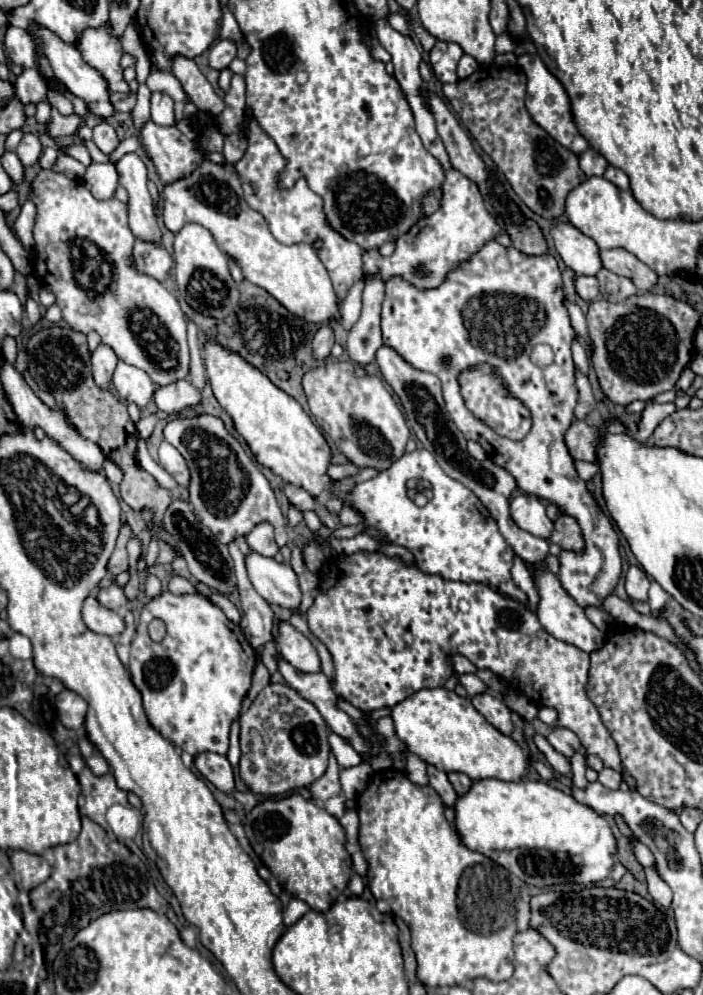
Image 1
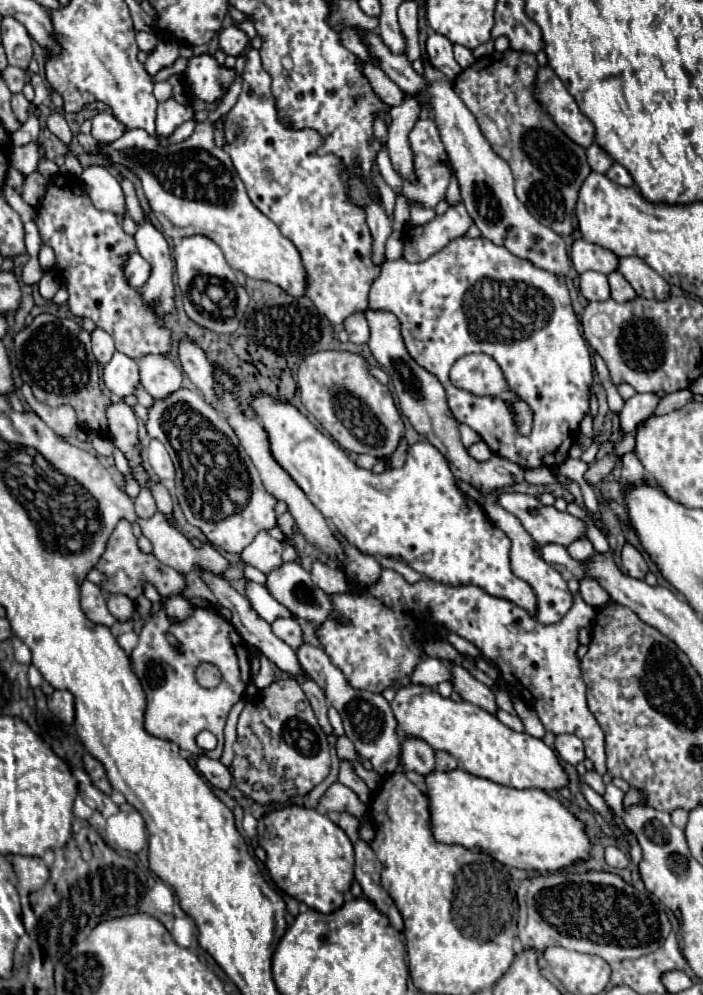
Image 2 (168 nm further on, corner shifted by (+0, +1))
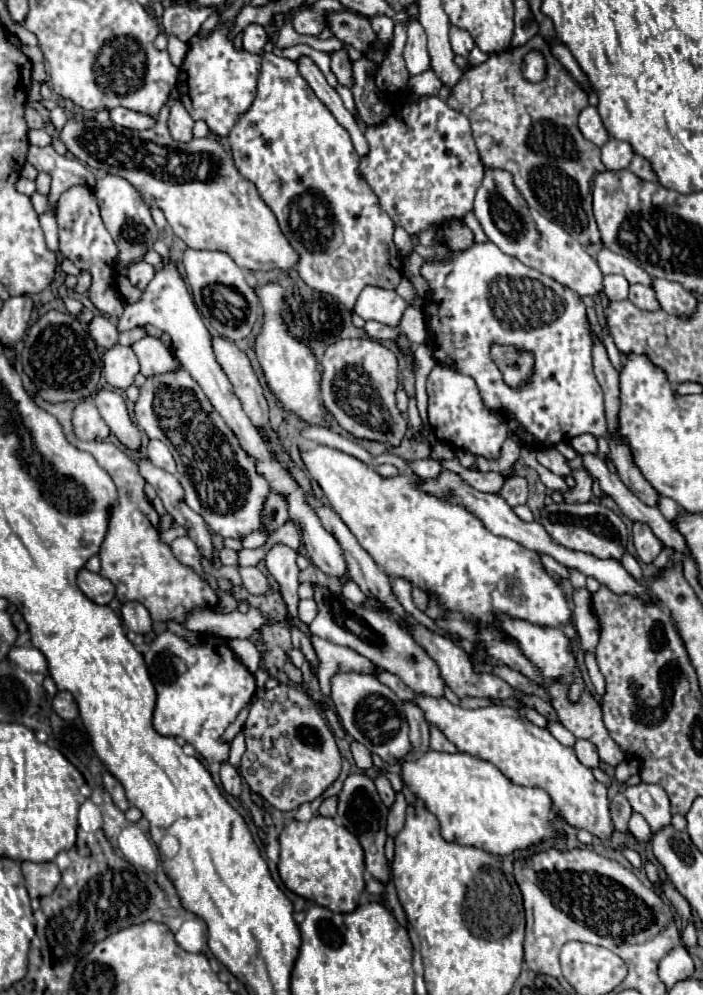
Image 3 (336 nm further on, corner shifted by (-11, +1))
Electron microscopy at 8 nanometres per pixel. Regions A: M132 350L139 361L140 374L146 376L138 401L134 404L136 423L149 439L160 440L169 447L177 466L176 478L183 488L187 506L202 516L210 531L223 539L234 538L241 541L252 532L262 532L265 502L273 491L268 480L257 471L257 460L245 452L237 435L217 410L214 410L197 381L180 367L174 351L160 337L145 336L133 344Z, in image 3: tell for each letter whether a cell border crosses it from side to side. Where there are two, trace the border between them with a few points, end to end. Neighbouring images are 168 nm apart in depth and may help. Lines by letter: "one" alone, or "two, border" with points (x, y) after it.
A: two, border (180, 367), (174, 372), (156, 373), (146, 377)

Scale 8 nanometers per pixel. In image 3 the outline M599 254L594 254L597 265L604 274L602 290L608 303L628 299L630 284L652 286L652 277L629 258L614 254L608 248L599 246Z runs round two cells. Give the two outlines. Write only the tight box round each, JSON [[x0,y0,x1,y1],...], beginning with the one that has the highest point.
[[594,246,652,286],[602,275,630,303]]

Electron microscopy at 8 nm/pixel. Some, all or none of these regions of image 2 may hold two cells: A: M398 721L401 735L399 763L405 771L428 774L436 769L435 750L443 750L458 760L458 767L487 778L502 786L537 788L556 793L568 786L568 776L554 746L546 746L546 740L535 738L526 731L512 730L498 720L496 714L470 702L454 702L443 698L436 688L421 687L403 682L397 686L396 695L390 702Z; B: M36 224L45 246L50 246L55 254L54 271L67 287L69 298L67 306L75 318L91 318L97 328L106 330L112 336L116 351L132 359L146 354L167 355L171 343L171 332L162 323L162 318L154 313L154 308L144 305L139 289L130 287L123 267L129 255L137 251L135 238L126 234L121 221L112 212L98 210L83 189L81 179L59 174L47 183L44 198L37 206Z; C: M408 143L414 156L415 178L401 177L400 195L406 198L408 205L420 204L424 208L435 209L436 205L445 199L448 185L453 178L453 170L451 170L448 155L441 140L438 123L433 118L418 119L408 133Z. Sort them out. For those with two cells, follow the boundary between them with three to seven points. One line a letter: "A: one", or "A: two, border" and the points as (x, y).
A: two, border (402, 738), (407, 735), (420, 737), (434, 750)
B: one
C: one

